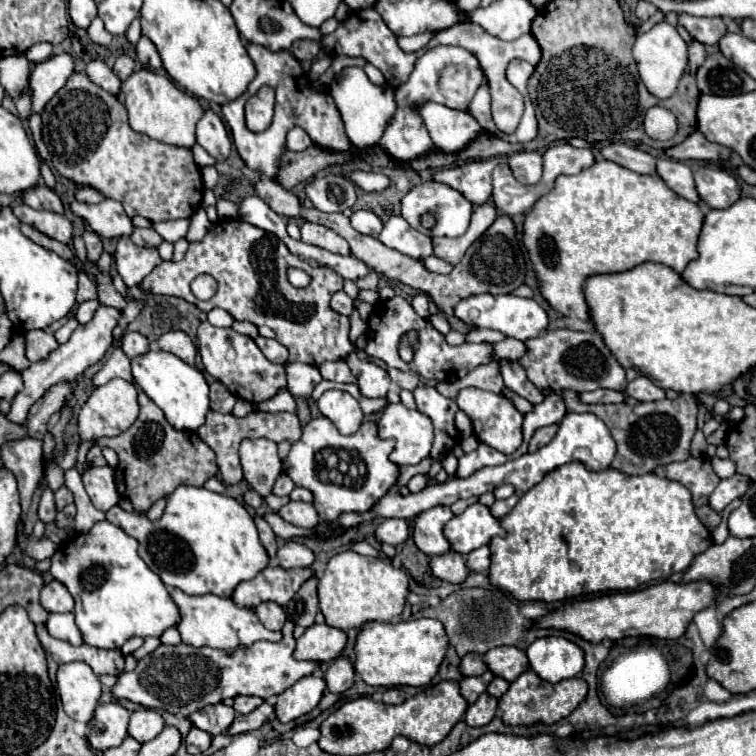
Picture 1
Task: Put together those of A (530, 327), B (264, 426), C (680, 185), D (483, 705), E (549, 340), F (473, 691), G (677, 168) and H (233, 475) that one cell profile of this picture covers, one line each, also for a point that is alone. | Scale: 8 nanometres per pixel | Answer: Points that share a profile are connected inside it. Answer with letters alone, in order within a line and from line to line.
A
B H
C G
D
E
F

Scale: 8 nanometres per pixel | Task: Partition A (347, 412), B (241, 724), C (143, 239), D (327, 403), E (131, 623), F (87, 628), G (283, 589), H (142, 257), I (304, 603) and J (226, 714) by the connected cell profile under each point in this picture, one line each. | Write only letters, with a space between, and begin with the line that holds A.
A D
B
C
E F
G
H
I
J

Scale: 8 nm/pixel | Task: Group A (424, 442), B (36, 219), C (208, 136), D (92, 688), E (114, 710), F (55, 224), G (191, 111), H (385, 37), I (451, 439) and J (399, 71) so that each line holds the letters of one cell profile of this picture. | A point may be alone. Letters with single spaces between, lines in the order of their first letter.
A
B F
C
D
E
G
H J
I

